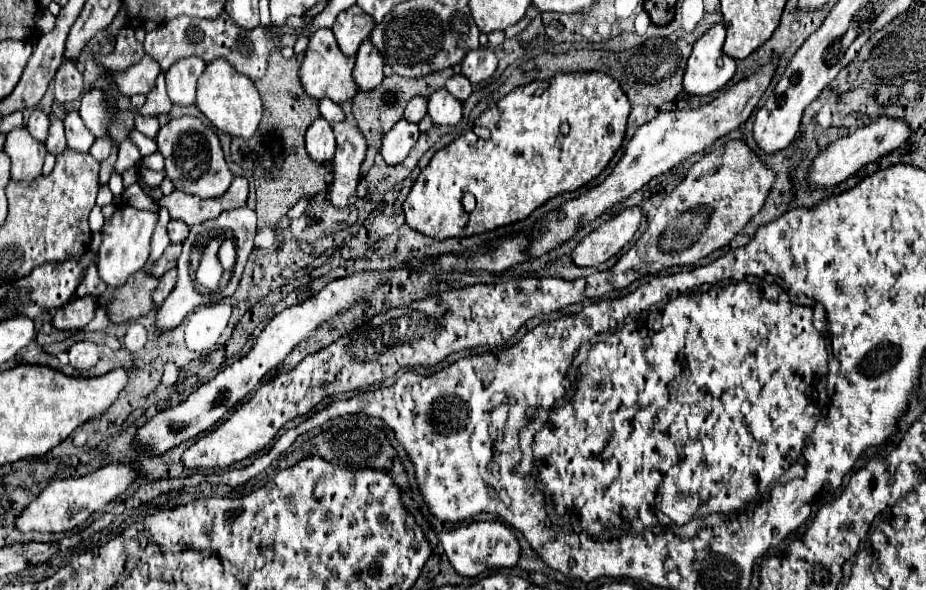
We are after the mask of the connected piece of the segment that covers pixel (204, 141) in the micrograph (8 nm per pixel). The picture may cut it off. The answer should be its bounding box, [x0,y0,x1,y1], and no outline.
[155,117,233,199]

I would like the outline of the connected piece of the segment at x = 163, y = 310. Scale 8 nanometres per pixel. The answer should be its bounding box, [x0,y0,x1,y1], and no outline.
[157,237,219,331]

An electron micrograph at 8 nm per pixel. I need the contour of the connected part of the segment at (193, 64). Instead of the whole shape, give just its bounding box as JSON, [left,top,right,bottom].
[165,57,207,107]

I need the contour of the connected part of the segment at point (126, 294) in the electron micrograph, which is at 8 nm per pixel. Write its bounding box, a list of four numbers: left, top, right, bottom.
[107,271,157,325]

